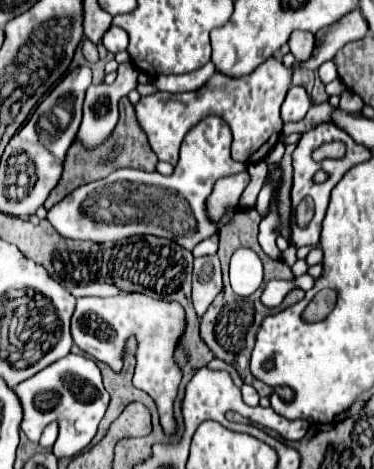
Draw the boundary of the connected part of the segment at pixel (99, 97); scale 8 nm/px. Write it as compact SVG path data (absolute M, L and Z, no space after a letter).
M131 62L117 68L117 80L107 86L91 86L83 104L83 122L77 132L77 140L83 148L93 150L101 146L113 132L119 118L119 100L137 84L137 70Z

